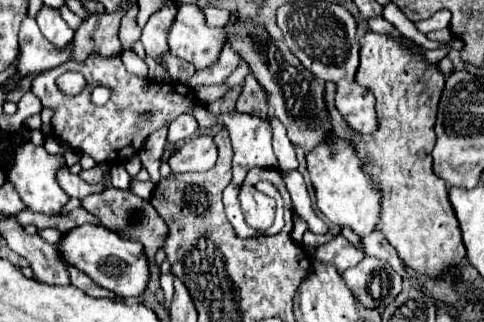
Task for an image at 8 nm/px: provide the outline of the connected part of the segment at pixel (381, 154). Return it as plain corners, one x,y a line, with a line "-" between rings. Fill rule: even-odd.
364,33
360,37
360,65
356,73
356,81
370,89
376,97
376,117
378,117
378,129
370,135
356,133
348,127
344,117
336,111
334,105
334,83
326,83
326,105
328,113
332,119
332,125
336,129
338,137
346,137
348,141
354,141
354,149
362,153
362,157
370,157
366,161
366,175
378,185
380,189
380,215
376,223
376,231
380,231
390,245
396,247
398,255
410,269
416,273
422,273
426,277
434,275
434,279
446,277
452,269
456,269
462,259
466,257
466,249
462,245
460,229
458,229
458,219
454,217
454,209
448,199
448,187
444,181
440,181
434,171
432,171
432,147
434,147
434,121
436,121
436,111
438,111
438,101
440,93
444,89
444,75
440,75
438,67
428,65
422,61
418,53
408,51
400,43
378,35
378,33

